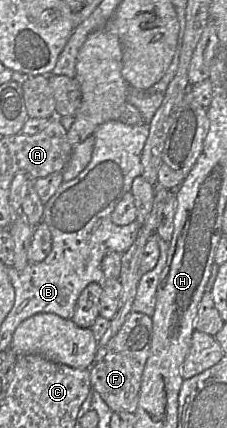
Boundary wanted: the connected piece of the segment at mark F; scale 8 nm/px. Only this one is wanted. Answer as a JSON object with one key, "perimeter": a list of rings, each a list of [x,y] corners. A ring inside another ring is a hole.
{"perimeter":[[[130,312],[117,334],[106,345],[101,361],[95,361],[91,366],[91,388],[99,393],[113,412],[136,412],[142,374],[150,353],[152,336],[152,318],[143,313]]]}

